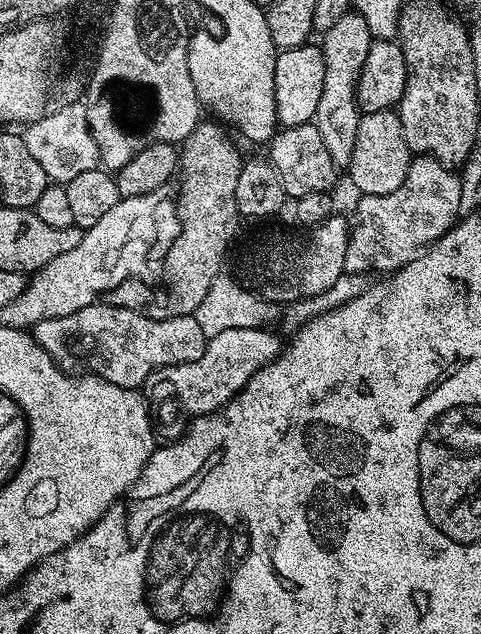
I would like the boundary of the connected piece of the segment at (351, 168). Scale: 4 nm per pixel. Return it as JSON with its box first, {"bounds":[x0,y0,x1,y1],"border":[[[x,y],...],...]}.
{"bounds":[347,111,410,196],"border":[[[395,111],[365,112],[358,122],[358,138],[354,138],[354,154],[348,164],[347,175],[352,175],[352,184],[357,193],[365,196],[390,194],[402,186],[408,173],[410,153],[402,134],[402,122]]]}

